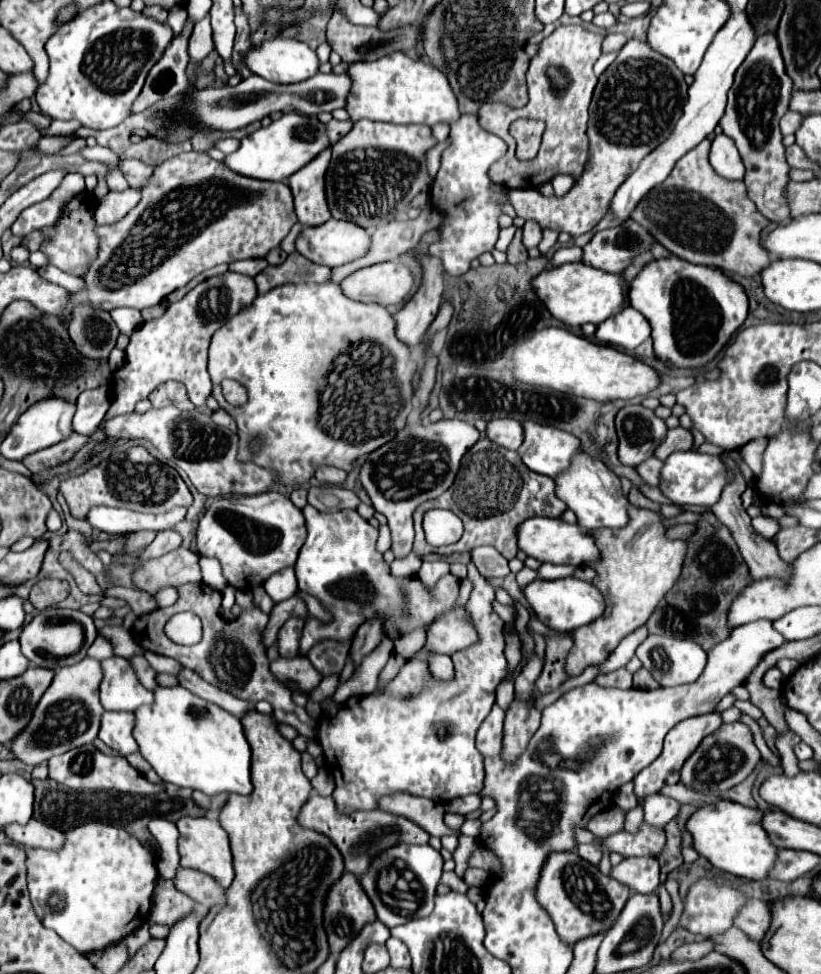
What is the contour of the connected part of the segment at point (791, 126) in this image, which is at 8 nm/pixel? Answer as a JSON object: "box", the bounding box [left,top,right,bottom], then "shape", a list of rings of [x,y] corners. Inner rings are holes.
{"box":[780,110,804,134],"shape":[[[788,110],[782,120],[780,120],[780,128],[782,128],[782,134],[794,134],[796,132],[796,126],[804,120],[802,114],[796,114],[792,110]]]}

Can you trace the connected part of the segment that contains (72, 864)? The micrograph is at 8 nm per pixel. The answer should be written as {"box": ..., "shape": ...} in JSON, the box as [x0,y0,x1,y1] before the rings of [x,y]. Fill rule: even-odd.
{"box":[26,822,158,954],"shape":[[[88,822],[84,826],[76,826],[64,834],[64,846],[60,850],[26,850],[26,868],[28,868],[28,892],[38,914],[40,922],[54,930],[62,940],[74,946],[80,954],[90,954],[108,948],[114,942],[120,942],[132,930],[142,926],[150,916],[154,882],[158,878],[156,860],[152,852],[148,852],[138,838],[132,838],[126,830],[118,826]]]}

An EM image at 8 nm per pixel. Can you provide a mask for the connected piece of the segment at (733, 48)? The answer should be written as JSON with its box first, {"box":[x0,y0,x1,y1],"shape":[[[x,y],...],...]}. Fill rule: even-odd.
{"box":[610,10,756,220],"shape":[[[744,10],[732,14],[728,18],[728,22],[722,26],[720,34],[716,34],[716,38],[712,40],[712,46],[708,46],[708,50],[704,54],[704,62],[700,64],[700,68],[694,74],[694,84],[688,88],[688,100],[682,108],[682,116],[676,122],[672,134],[662,142],[662,146],[656,146],[656,150],[652,150],[652,154],[648,154],[648,158],[644,158],[644,162],[640,162],[638,170],[632,172],[632,176],[614,194],[614,198],[610,202],[610,210],[614,212],[614,216],[618,216],[620,220],[628,220],[630,212],[636,208],[636,204],[642,200],[642,196],[646,196],[648,190],[652,190],[654,186],[664,182],[668,178],[668,174],[672,172],[672,168],[676,166],[676,162],[686,152],[690,152],[700,140],[704,140],[708,134],[714,132],[718,120],[724,114],[726,94],[734,82],[734,72],[742,64],[746,54],[752,50],[754,42],[756,42],[756,34],[752,34],[752,24],[748,22],[748,16],[744,14]]]}

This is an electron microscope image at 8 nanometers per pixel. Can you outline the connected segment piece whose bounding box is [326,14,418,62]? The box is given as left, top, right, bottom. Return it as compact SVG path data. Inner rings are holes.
M334 14L328 22L328 44L332 44L332 50L340 54L340 58L344 62L358 62L358 60L376 60L382 58L386 54L392 52L400 52L400 50L408 50L416 44L416 36L418 30L416 26L404 26L404 28L396 28L392 32L382 32L376 28L364 28L364 26L354 26L350 22L346 22L340 14Z

